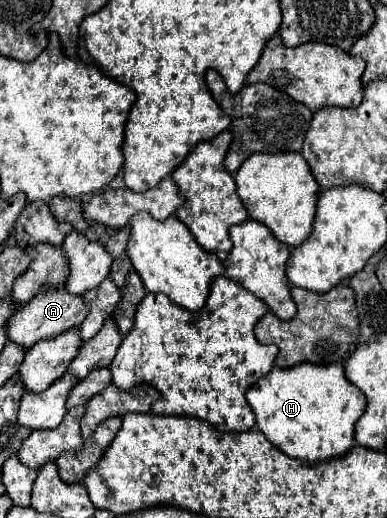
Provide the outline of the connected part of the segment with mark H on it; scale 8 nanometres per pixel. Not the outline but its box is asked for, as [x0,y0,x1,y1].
[247,364,365,462]

